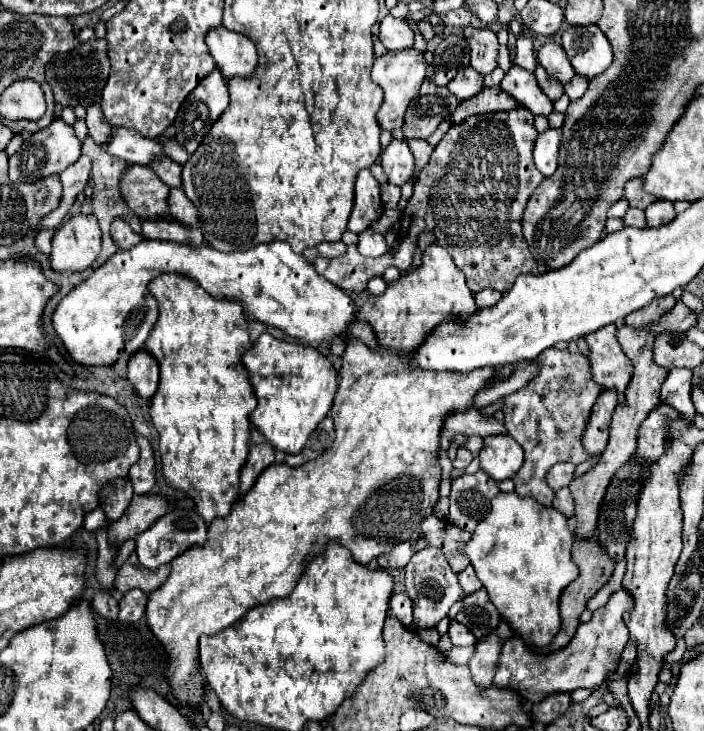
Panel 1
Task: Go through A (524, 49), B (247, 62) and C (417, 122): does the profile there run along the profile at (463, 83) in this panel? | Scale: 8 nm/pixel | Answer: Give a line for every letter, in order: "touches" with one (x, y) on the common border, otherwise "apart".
A: apart
B: apart
C: touches (452, 93)

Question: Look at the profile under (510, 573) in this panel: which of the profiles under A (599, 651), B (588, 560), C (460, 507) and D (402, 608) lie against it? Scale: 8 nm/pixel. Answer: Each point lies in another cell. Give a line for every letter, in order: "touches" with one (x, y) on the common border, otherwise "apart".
A: touches (523, 641)
B: touches (564, 589)
C: touches (488, 513)
D: apart

